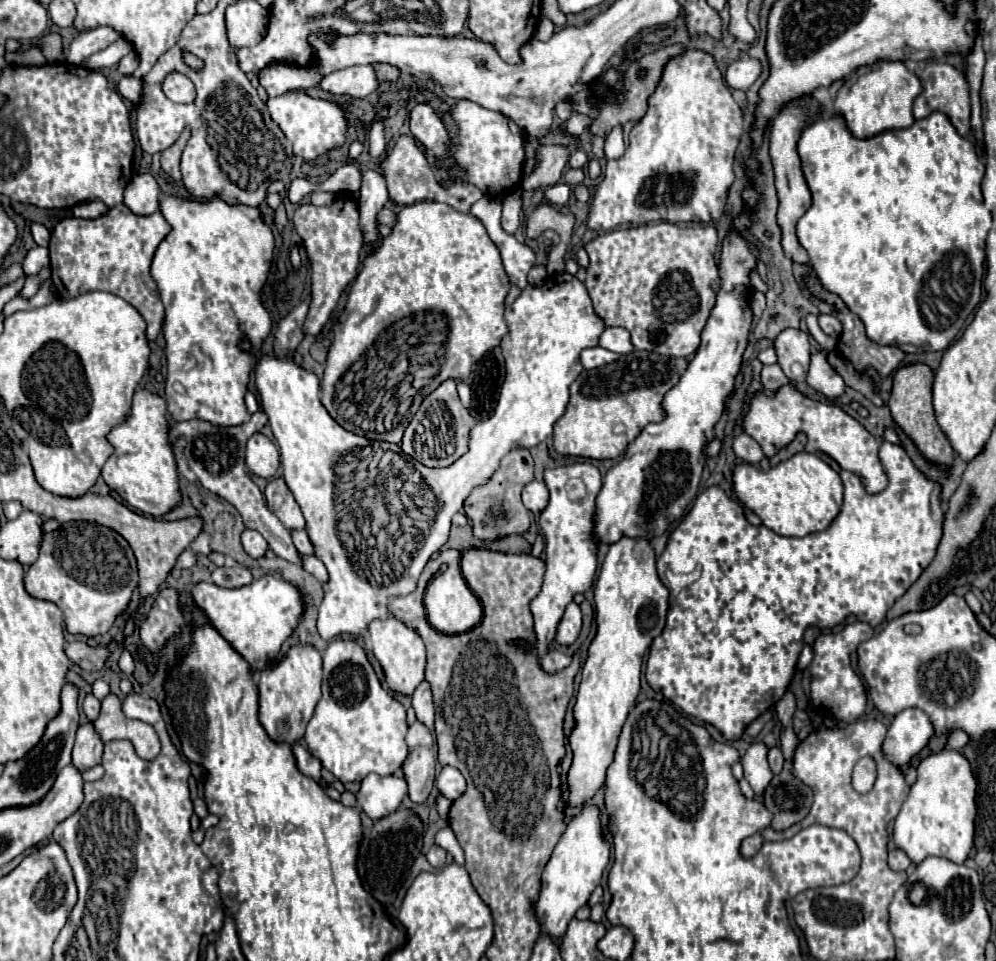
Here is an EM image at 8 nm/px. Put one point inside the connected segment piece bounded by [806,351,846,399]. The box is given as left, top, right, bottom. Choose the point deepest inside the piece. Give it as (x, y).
(822, 377)

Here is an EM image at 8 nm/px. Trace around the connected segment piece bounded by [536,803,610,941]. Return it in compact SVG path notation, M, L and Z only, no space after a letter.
M586 803L578 815L572 817L568 829L560 837L550 861L542 873L542 891L536 903L536 917L540 921L542 933L554 937L556 941L566 933L566 927L574 913L588 903L590 893L602 881L602 873L610 861L610 843L602 835L600 809Z

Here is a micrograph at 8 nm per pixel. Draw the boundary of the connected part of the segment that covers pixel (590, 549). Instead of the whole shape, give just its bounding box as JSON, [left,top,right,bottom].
[528,463,602,657]

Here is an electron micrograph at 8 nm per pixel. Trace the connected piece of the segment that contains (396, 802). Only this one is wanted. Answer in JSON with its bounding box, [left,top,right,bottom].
[356,773,408,821]

